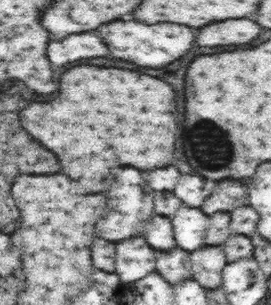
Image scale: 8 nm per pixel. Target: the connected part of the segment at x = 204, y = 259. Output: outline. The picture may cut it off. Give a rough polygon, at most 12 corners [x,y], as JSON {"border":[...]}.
{"border":[[220,247],[192,251],[192,277],[206,289],[222,283]]}

